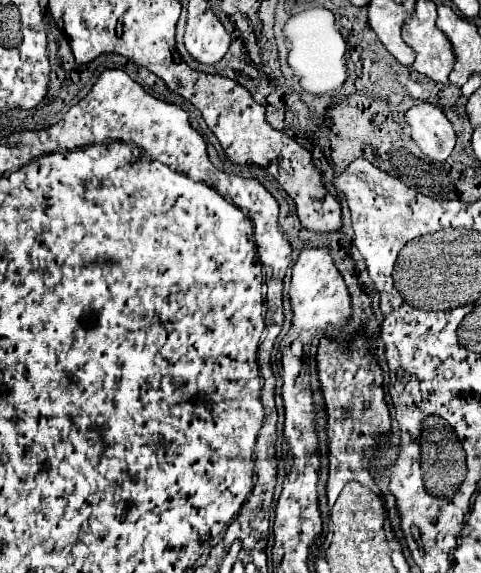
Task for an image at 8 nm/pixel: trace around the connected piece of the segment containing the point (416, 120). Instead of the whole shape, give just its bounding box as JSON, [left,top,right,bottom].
[405,103,455,163]

